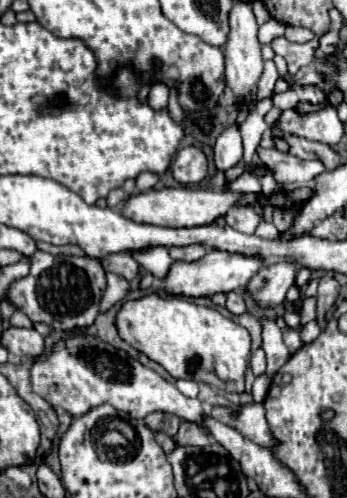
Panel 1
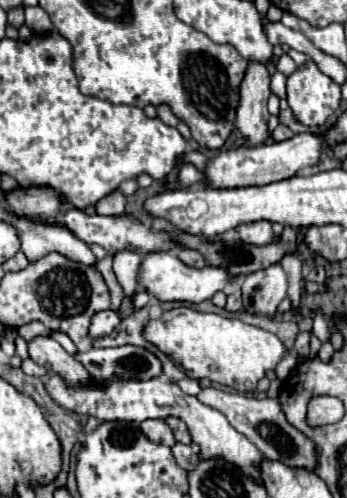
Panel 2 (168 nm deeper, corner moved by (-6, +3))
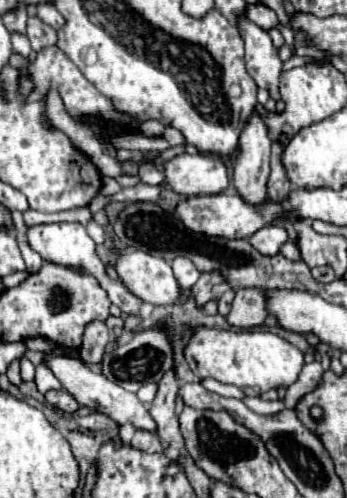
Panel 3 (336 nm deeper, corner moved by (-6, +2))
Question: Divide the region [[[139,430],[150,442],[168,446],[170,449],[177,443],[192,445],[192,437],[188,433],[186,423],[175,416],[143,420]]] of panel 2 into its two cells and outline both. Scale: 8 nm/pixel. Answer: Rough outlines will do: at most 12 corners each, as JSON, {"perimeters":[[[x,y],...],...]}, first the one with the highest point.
{"perimeters":[[[175,416],[163,418],[177,443],[192,445],[186,423]],[[164,419],[143,420],[139,430],[154,444],[177,444]]]}

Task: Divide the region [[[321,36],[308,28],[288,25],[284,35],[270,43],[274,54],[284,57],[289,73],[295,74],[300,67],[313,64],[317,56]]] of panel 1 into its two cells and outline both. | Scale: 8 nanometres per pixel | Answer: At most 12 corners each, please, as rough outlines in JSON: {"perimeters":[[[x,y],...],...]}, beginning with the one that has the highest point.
{"perimeters":[[[288,25],[283,36],[302,44],[314,39],[308,28]],[[284,36],[270,43],[284,57],[289,73],[313,64],[321,36],[293,43]]]}

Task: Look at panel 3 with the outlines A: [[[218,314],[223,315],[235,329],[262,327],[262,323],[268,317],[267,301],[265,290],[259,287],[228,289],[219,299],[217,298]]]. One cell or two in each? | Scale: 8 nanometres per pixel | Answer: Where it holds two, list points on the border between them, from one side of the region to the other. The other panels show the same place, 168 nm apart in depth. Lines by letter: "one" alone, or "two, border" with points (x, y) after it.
A: two, border (235, 289), (233, 301), (226, 317)

